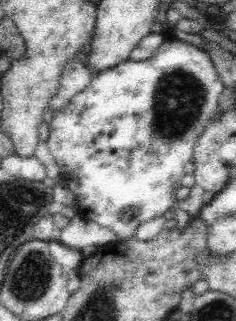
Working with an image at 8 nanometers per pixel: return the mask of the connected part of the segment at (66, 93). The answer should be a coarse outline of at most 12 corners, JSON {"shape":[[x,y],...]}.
{"shape":[[78,60],[61,75],[50,109],[59,113],[90,87],[94,73]]}

